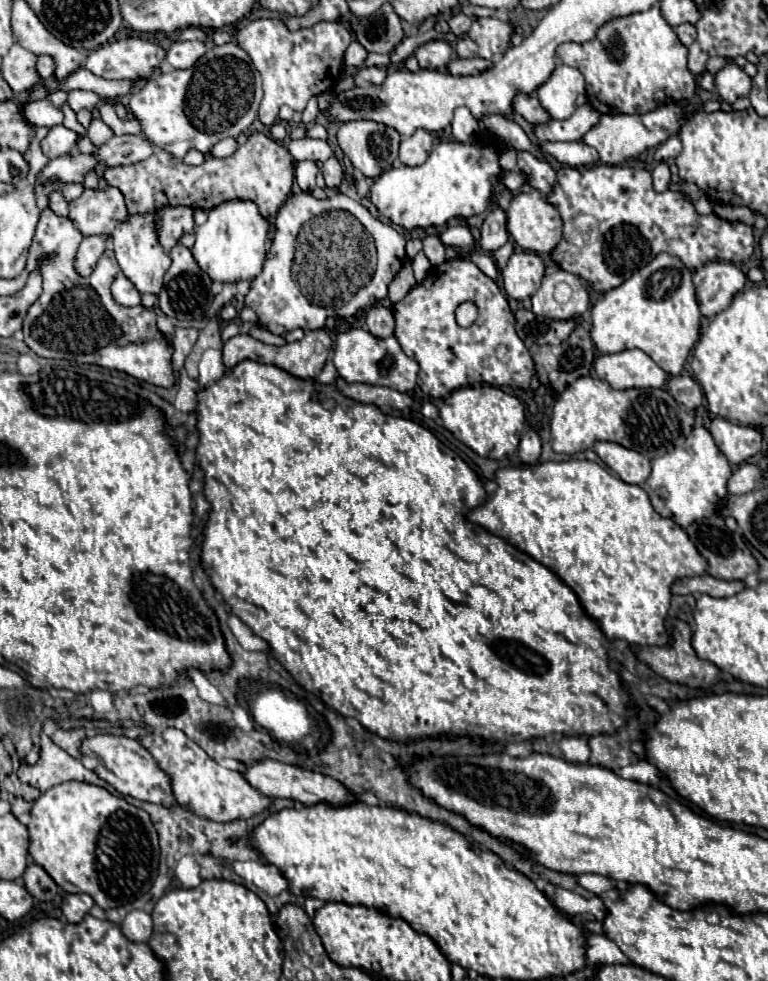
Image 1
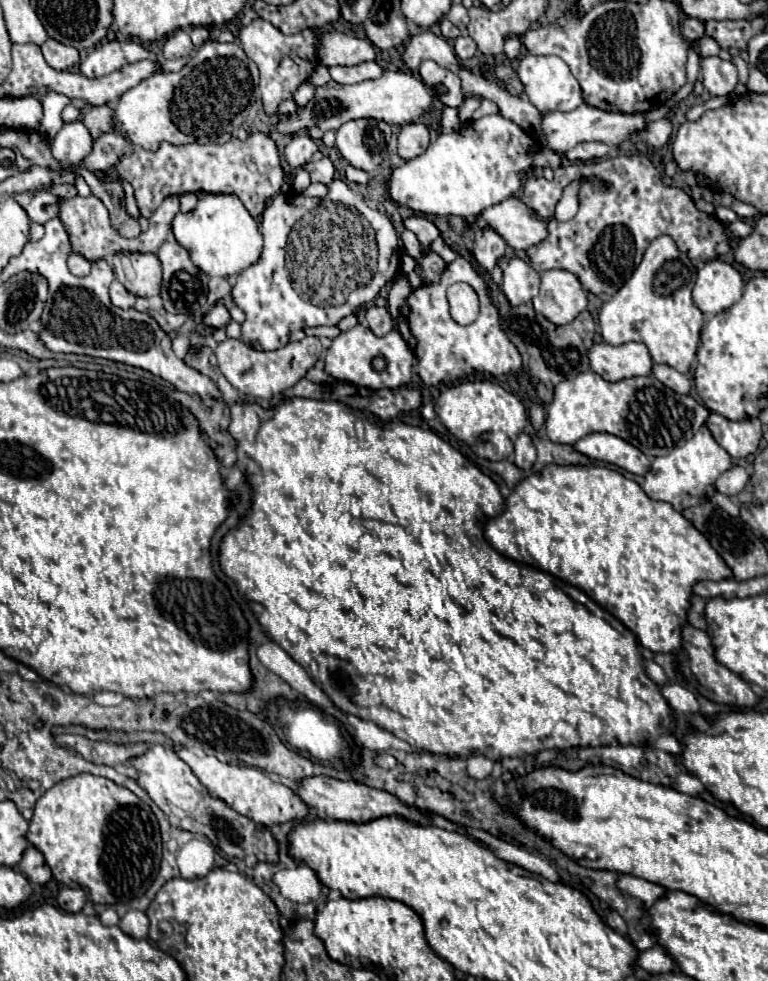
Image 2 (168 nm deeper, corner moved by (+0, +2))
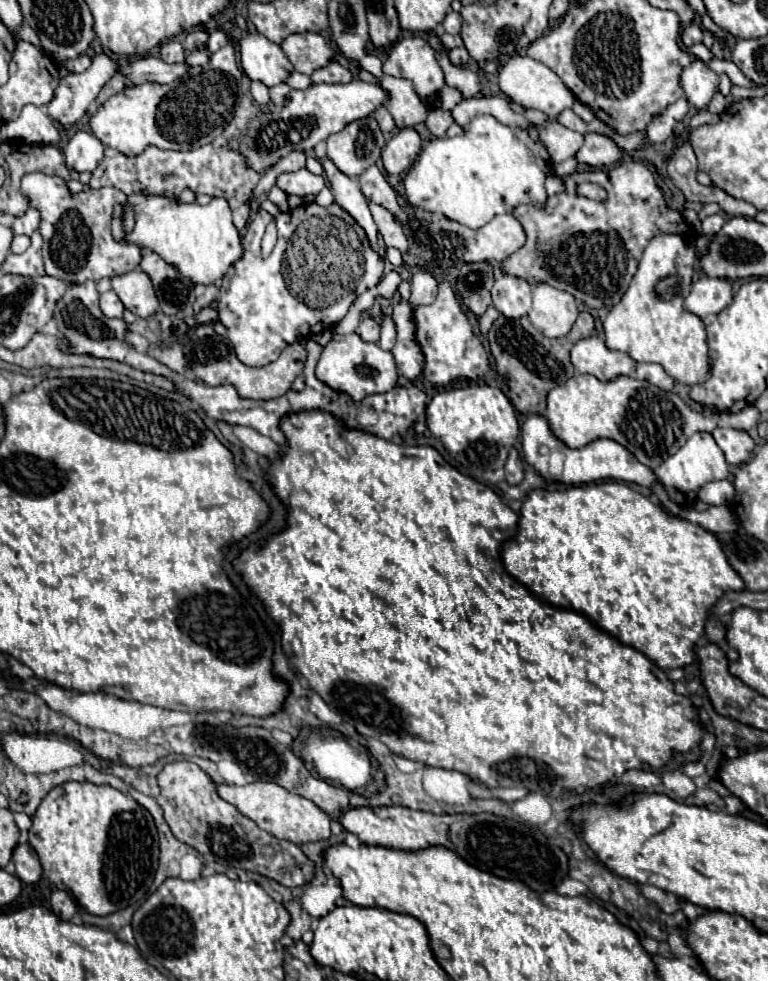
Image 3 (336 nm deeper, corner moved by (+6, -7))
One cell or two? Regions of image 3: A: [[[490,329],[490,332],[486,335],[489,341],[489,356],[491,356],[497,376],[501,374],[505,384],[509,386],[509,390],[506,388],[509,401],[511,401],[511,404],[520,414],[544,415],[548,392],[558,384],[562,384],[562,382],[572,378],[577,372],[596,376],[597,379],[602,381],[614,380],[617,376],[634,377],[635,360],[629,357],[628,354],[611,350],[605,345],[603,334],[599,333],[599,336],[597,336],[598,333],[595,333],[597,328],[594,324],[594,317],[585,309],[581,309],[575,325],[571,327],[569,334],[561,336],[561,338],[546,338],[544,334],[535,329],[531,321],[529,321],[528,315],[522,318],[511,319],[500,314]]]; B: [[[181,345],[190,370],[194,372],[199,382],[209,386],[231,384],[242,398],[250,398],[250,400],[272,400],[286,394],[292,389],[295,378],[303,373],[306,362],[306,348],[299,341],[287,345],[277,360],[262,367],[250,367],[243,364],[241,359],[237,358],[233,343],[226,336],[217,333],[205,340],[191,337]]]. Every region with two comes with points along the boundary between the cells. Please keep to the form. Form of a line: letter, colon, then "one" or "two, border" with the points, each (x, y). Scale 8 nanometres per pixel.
A: two, border (595, 333), (579, 339), (569, 350), (570, 363), (577, 371)
B: one

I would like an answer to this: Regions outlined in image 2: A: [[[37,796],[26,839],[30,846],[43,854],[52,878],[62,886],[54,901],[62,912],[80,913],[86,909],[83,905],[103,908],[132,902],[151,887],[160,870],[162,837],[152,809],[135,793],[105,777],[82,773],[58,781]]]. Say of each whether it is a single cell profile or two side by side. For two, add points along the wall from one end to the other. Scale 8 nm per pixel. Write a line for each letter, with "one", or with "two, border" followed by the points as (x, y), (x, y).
A: two, border (62, 886), (80, 887), (87, 894), (89, 904)

